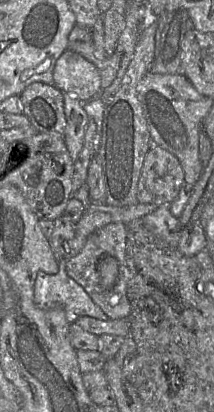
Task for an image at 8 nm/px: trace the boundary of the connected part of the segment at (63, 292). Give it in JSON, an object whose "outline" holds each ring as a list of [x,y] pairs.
{"outline":[[[65,259],[59,261],[57,273],[36,274],[33,300],[35,305],[42,309],[61,307],[72,318],[89,316],[108,320],[107,315],[92,301],[86,291],[68,276]]]}

